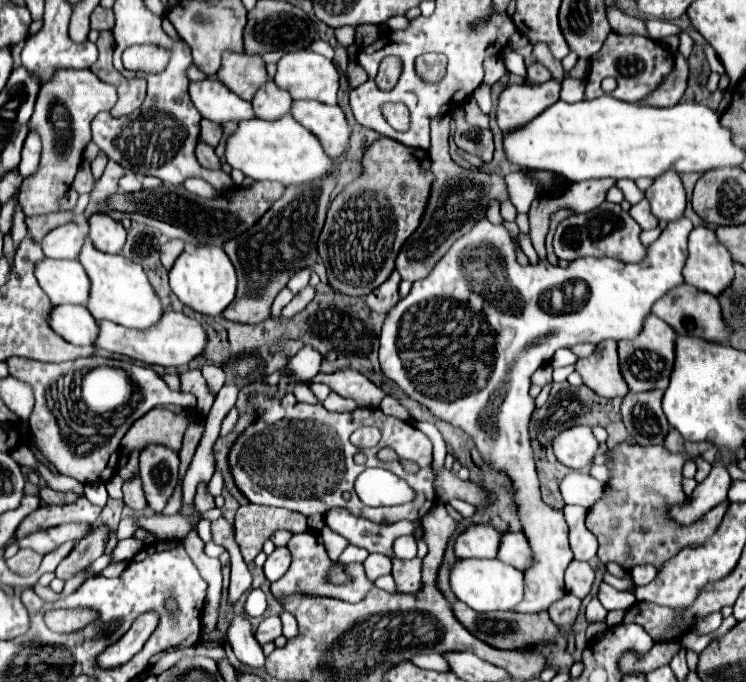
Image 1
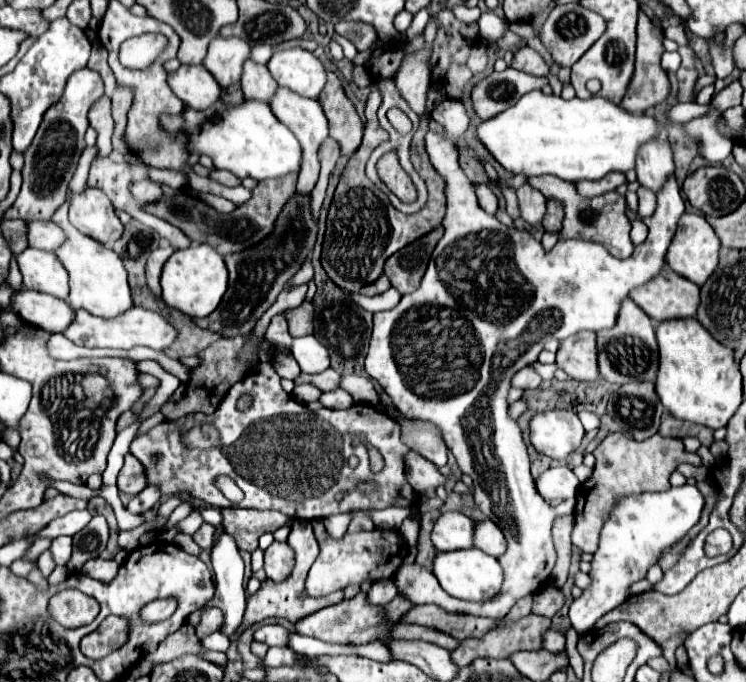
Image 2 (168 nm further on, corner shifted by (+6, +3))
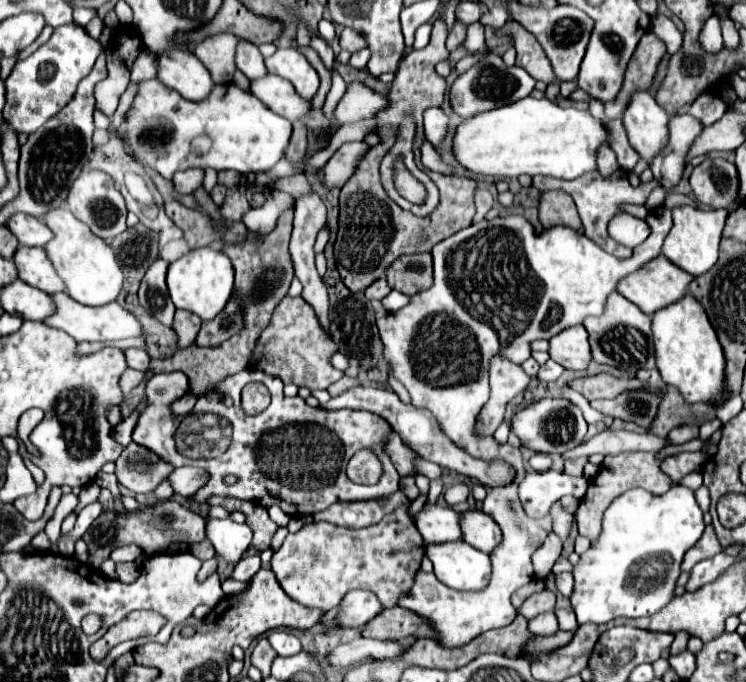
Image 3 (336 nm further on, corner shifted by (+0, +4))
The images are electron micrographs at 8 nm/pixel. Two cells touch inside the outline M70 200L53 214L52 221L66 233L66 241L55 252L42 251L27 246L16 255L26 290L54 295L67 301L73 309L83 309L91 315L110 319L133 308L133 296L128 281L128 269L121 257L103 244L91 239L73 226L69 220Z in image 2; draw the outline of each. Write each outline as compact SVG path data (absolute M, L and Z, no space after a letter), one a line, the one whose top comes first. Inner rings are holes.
M70 200L61 205L57 212L53 214L52 221L66 233L66 241L55 251L58 260L61 260L65 266L66 272L69 272L69 298L67 304L73 309L83 309L91 315L110 319L125 313L133 308L133 296L128 281L128 269L125 268L121 257L103 244L91 239L73 226L69 220Z
M27 246L16 256L24 289L54 295L63 300L69 298L69 272L66 272L55 252Z

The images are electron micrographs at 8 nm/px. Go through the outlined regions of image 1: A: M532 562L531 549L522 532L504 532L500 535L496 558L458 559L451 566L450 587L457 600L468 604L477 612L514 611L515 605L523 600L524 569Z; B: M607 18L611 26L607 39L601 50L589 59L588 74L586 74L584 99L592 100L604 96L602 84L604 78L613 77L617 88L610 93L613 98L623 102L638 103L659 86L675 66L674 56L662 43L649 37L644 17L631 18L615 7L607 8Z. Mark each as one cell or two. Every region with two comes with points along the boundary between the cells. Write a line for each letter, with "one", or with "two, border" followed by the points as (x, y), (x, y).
A: two, border (495, 558), (509, 564), (522, 571)
B: two, border (611, 29), (624, 34), (636, 32), (644, 36)

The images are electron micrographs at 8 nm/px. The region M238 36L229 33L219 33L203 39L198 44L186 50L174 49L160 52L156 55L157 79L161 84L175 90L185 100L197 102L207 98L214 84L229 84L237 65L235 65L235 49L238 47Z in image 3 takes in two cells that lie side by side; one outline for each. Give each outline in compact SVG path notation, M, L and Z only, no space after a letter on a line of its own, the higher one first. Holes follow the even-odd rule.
M219 33L193 45L190 51L207 68L214 84L229 84L233 81L237 69L235 49L238 47L238 42L238 36Z
M190 48L160 52L156 55L156 63L157 79L185 100L197 102L210 94L214 85L211 74Z

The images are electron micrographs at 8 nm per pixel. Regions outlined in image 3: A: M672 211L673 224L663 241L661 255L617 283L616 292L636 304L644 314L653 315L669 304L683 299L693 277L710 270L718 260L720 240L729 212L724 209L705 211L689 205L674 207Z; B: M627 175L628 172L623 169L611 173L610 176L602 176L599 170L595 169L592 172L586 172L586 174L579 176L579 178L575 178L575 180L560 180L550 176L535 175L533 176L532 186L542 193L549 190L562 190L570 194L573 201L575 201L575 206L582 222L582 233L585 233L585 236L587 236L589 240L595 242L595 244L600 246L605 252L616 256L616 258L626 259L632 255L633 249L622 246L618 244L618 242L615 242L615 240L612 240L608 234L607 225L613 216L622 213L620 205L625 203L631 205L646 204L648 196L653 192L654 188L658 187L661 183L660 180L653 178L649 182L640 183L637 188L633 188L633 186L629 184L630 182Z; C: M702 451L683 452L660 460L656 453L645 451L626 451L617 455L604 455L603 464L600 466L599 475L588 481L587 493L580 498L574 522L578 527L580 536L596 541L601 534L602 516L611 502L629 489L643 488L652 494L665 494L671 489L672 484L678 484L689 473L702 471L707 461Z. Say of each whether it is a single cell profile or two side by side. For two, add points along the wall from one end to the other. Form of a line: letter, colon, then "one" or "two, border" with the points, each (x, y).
A: two, border (661, 255), (664, 255), (692, 277)
B: one
C: two, border (661, 460), (659, 468), (673, 483)

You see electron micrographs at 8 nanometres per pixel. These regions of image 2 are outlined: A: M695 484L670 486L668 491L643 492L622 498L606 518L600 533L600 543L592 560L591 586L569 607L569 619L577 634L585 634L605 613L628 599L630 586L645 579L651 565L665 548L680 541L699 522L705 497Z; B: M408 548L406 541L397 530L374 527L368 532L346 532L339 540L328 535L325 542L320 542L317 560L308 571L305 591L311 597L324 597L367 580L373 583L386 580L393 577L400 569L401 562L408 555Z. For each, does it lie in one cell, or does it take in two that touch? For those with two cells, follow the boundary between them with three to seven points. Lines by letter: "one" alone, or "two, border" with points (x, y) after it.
A: one
B: one

